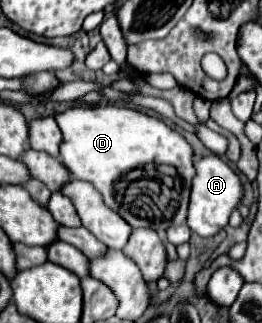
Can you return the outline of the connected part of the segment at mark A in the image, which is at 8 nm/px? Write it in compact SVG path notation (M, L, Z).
M217 155L203 157L201 161L195 163L195 169L197 169L197 175L193 179L187 225L191 227L193 233L197 233L201 237L211 237L211 235L219 233L229 223L233 209L243 199L243 185L241 185L239 175Z

